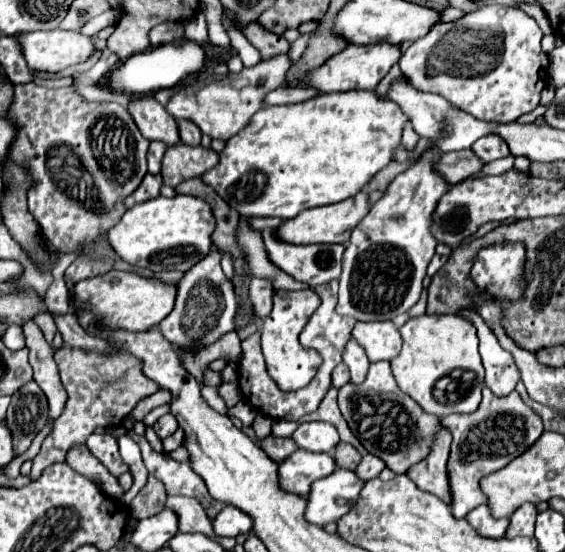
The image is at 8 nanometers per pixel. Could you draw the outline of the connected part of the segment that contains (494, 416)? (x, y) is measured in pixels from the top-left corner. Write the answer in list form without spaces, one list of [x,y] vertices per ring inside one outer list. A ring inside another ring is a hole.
[[[488,387],[482,389],[482,403],[474,413],[448,415],[442,419],[442,425],[448,427],[454,437],[448,459],[448,481],[452,491],[450,507],[456,519],[464,519],[466,513],[470,513],[474,507],[486,503],[478,481],[522,455],[544,431],[542,419],[522,401],[516,391],[506,397],[496,397]],[[500,427],[506,427],[506,431]]]

